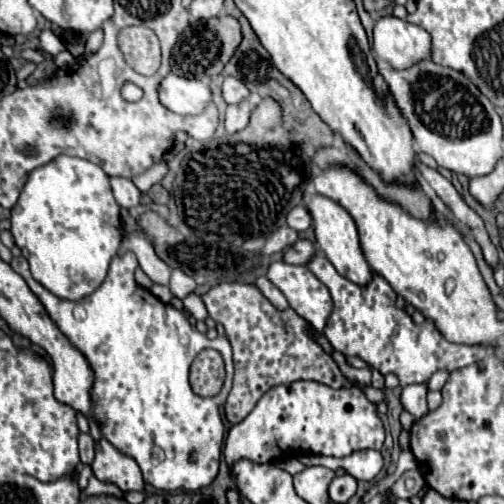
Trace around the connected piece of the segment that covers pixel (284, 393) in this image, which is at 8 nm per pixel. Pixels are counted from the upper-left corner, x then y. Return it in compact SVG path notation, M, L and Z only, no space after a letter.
M294 381L290 385L276 385L272 387L262 399L256 403L252 413L230 427L226 443L224 443L224 457L226 463L232 465L238 459L250 459L256 463L270 463L282 457L294 457L302 453L312 455L332 455L332 457L348 457L360 449L380 449L384 443L384 425L376 413L376 405L370 403L358 387L348 389L330 389L318 381Z

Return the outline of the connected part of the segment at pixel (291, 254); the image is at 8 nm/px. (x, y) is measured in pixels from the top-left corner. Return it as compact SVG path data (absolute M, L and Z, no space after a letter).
M300 239L300 241L296 241L296 245L292 245L292 247L288 247L284 251L282 261L284 263L294 263L294 265L306 265L306 261L314 255L314 251L316 249L314 249L314 245L310 241Z

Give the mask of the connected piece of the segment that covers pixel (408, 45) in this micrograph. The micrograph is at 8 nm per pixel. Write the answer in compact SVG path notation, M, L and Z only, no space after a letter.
M386 15L374 25L374 51L394 69L406 69L406 65L414 65L414 61L422 61L430 55L430 35L418 25L402 21L394 15Z

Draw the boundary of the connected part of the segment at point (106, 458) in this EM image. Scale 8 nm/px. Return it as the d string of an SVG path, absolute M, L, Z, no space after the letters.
M106 439L96 443L96 457L92 463L94 477L100 481L116 483L122 491L144 491L144 479L138 469L138 463L114 449Z

